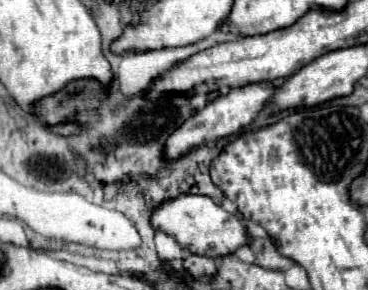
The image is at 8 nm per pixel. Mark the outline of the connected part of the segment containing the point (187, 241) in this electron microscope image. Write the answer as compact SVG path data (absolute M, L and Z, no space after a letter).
M179 195L179 199L163 203L163 207L157 207L155 215L151 215L151 225L175 237L183 249L197 255L211 255L213 259L231 255L251 241L247 227L241 225L233 213L225 211L205 195Z

